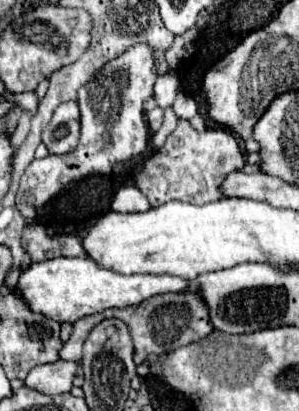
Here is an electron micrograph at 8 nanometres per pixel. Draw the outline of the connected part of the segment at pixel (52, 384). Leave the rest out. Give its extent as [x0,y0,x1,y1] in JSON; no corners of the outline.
[25,359,77,395]

